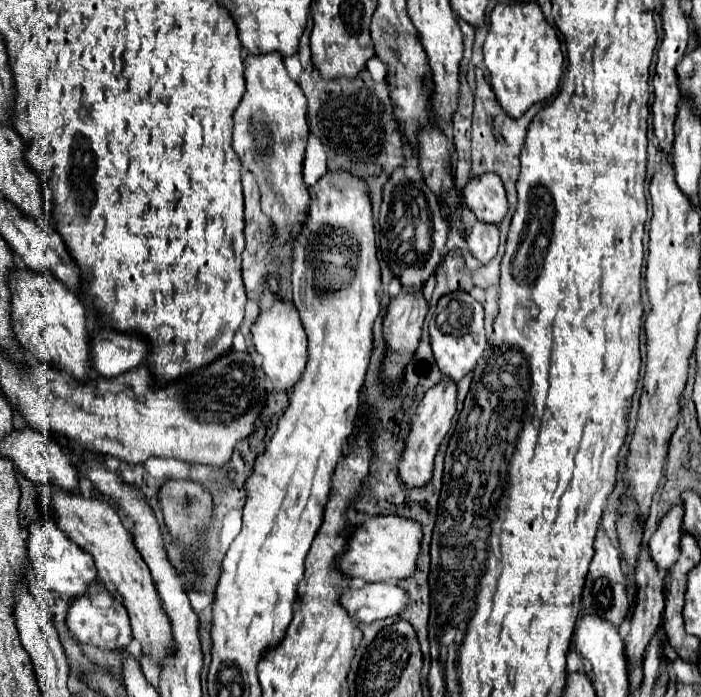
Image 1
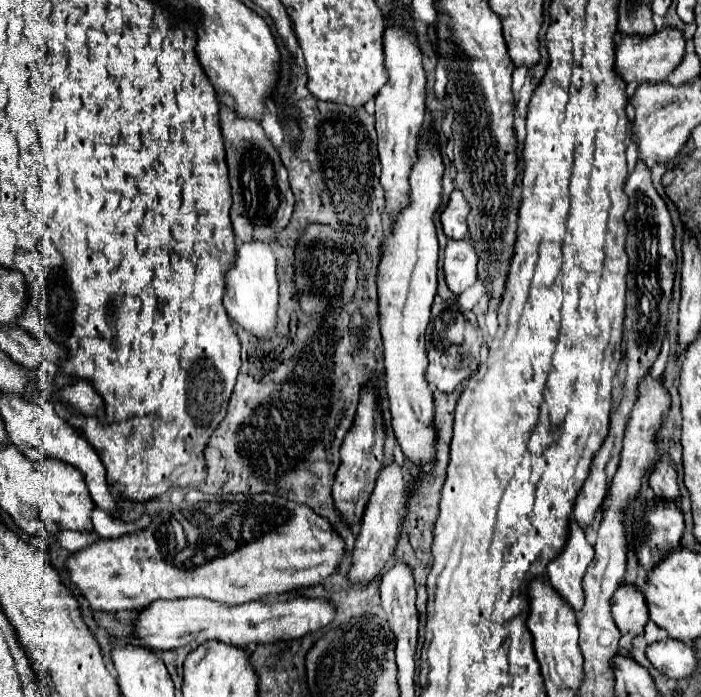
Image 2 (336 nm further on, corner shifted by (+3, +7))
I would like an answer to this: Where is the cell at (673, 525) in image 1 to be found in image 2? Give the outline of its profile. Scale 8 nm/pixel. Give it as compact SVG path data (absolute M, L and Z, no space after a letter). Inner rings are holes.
M619 586L611 598L611 614L621 634L643 634L649 612L643 594L635 586Z

